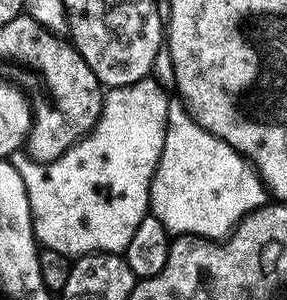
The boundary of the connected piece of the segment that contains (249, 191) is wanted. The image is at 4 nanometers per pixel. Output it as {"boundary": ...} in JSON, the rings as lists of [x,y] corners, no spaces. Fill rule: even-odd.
{"boundary":[[[173,98],[169,101],[169,113],[167,114],[167,122],[165,123],[165,141],[163,142],[163,150],[161,157],[157,160],[157,169],[153,175],[153,184],[149,187],[149,207],[151,214],[155,218],[159,218],[159,222],[163,222],[163,226],[170,234],[180,234],[182,236],[208,236],[210,240],[220,240],[229,235],[237,223],[243,219],[247,213],[254,212],[256,208],[261,207],[266,203],[267,189],[261,182],[261,177],[257,175],[257,169],[245,159],[240,156],[234,148],[229,148],[227,142],[223,142],[219,138],[215,138],[215,134],[211,134],[207,130],[203,130],[203,126],[199,126],[193,117],[187,111],[187,105],[184,100],[180,98]]]}

